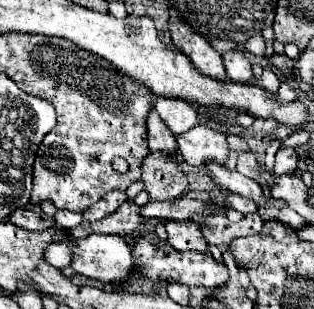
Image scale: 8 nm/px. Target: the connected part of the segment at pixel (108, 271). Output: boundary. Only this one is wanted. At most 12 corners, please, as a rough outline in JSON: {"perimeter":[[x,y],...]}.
{"perimeter":[[56,227],[54,243],[72,251],[80,275],[130,283],[134,257],[120,235],[70,237]]}

